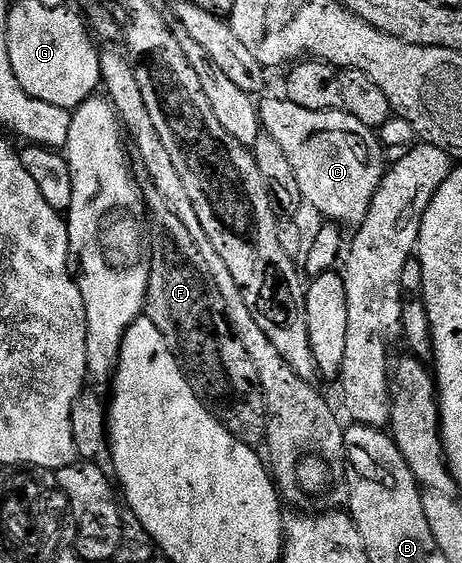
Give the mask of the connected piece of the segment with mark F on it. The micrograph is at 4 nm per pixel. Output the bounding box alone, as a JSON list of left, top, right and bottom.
[145,213,266,448]

